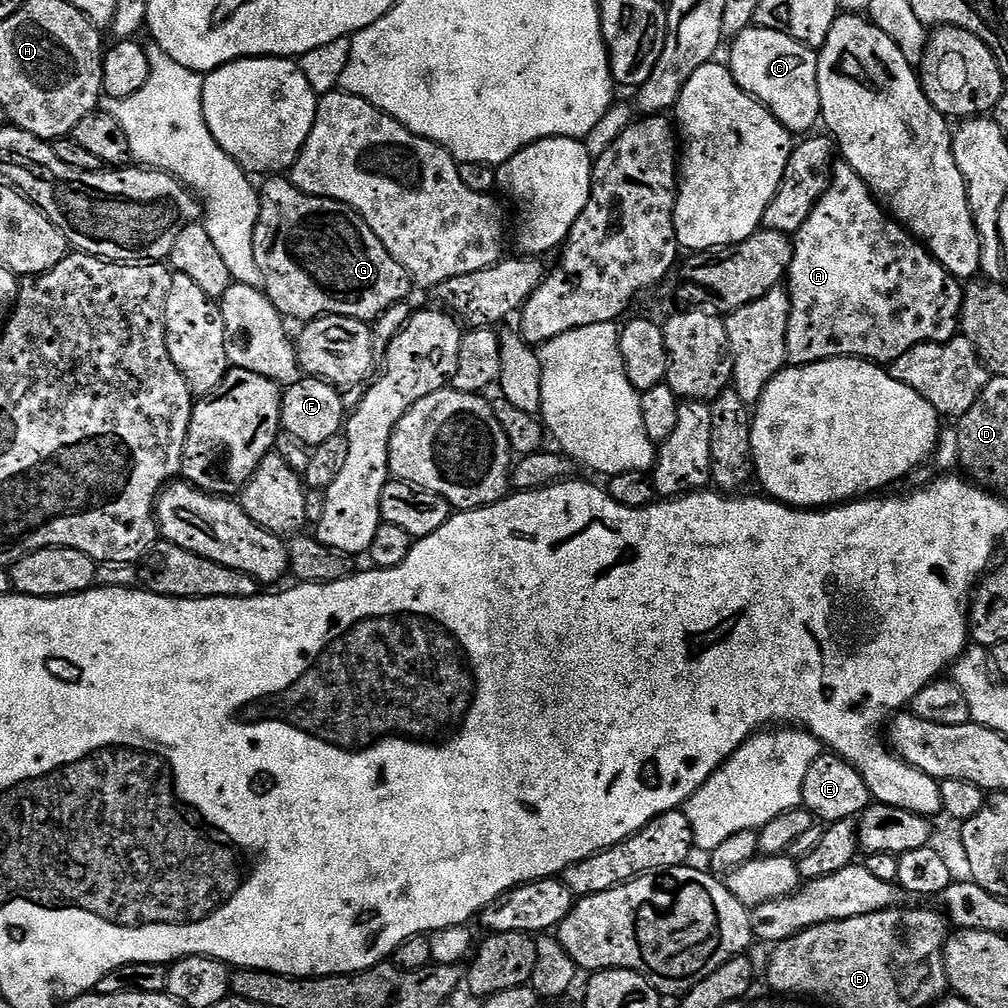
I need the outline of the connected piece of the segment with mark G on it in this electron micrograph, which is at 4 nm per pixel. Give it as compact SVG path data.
M276 174L259 189L260 217L254 230L254 259L262 270L263 291L274 302L281 316L307 322L319 316L349 316L355 320L375 322L394 302L409 299L408 272L378 242L378 234L352 208L342 202L311 196L298 190L291 179Z

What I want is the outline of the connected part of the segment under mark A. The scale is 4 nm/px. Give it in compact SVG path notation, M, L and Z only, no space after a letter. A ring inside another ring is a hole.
M843 162L832 165L832 181L822 194L822 198L810 210L810 218L802 222L802 226L794 233L794 247L792 249L792 261L788 267L786 277L786 291L792 309L790 310L790 322L786 334L786 346L788 358L793 365L817 364L819 360L842 360L845 358L859 358L881 366L891 365L893 360L898 360L902 354L918 346L919 344L945 344L960 332L960 311L964 301L965 285L955 276L944 269L938 261L929 254L927 247L917 240L903 224L897 224L895 219L882 207L879 200L868 189L868 183Z

